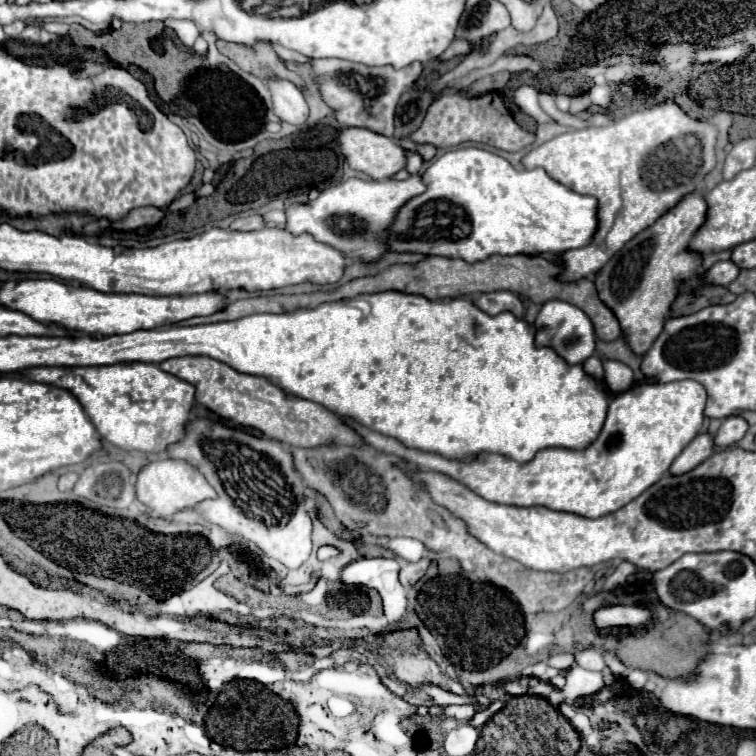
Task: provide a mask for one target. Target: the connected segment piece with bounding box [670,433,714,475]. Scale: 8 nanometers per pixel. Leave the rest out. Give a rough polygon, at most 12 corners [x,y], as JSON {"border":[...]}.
{"border":[[712,435],[698,437],[670,465],[670,475],[696,469],[714,451]]}

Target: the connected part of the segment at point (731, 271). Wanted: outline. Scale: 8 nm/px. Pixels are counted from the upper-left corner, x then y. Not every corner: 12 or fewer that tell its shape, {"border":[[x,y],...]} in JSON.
{"border":[[718,261],[704,271],[714,285],[728,287],[740,273],[732,261]]}

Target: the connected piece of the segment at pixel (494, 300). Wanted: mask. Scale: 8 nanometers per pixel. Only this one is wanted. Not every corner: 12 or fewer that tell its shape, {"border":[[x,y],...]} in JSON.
{"border":[[510,291],[474,293],[472,303],[488,315],[504,311],[524,317],[524,305]]}

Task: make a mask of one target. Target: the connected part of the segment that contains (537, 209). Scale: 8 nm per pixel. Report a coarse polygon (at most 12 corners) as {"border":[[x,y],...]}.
{"border":[[466,147],[422,175],[392,251],[564,253],[594,197]]}

